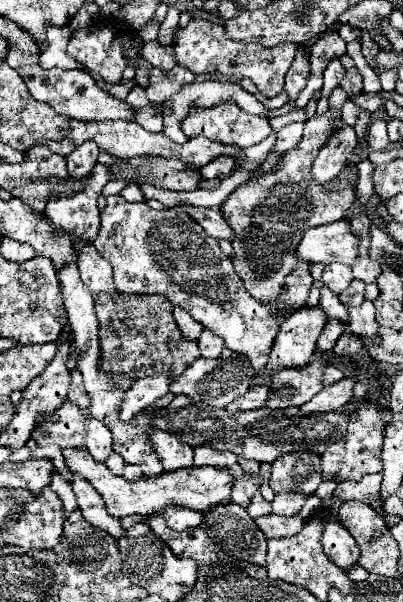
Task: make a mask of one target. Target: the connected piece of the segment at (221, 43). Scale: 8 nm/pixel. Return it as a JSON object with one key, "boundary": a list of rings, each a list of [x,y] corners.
{"boundary":[[[192,18],[186,28],[180,28],[176,32],[176,60],[178,64],[186,66],[194,74],[222,74],[222,76],[248,76],[256,82],[258,90],[266,96],[272,98],[282,92],[284,88],[284,76],[288,68],[292,66],[292,60],[298,52],[298,46],[292,42],[280,42],[272,48],[266,48],[262,44],[246,44],[246,42],[234,42],[226,38],[224,26],[212,24],[200,18]]]}

